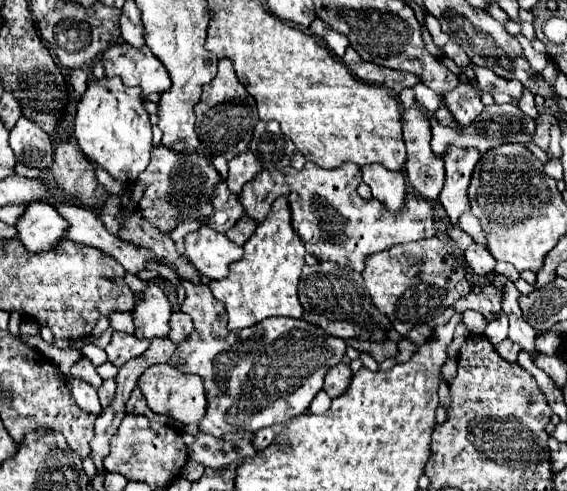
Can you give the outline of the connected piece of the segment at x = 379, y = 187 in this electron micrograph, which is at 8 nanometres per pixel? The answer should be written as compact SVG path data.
M369 164L361 168L361 174L363 182L371 188L373 198L377 198L389 212L403 210L403 200L407 192L403 172L387 170L381 164Z

